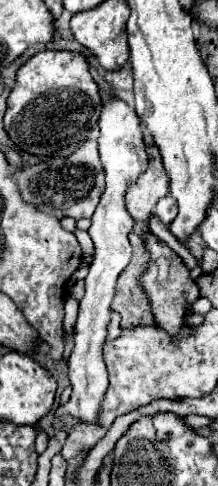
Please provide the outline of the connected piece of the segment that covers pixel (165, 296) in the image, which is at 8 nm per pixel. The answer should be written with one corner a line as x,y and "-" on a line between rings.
144,234
144,240
146,240
148,252
152,254
152,260
150,260
148,272
144,272
144,276
142,276
142,286
150,298
150,306
156,316
156,324
160,328
164,328
170,336
176,336
180,332
180,328
186,326
184,318
188,316
188,304
196,302
200,298
200,292
198,292
196,282
190,278
190,272
184,266
182,258
172,248
168,248
166,244
160,244
154,234

